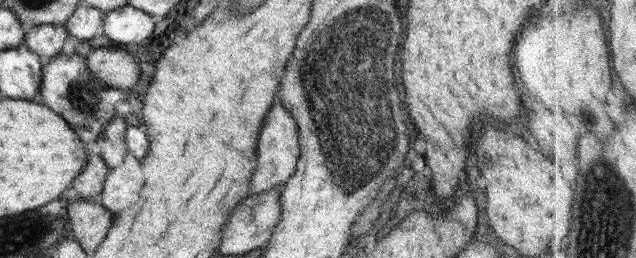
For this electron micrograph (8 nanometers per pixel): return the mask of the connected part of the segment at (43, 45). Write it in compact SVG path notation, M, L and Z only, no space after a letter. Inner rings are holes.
M40 24L26 29L24 45L38 56L56 56L62 50L68 36L68 30L64 26Z

